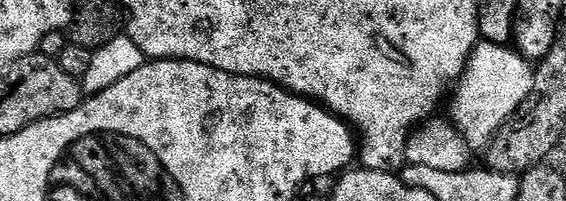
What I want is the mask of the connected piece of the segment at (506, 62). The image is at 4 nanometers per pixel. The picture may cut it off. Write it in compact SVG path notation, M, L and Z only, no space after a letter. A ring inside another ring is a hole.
M486 40L477 44L455 86L456 98L452 101L450 114L452 124L464 136L470 150L487 150L498 130L511 119L514 111L518 111L526 95L530 95L533 76L533 62L521 57L515 48L495 45Z

